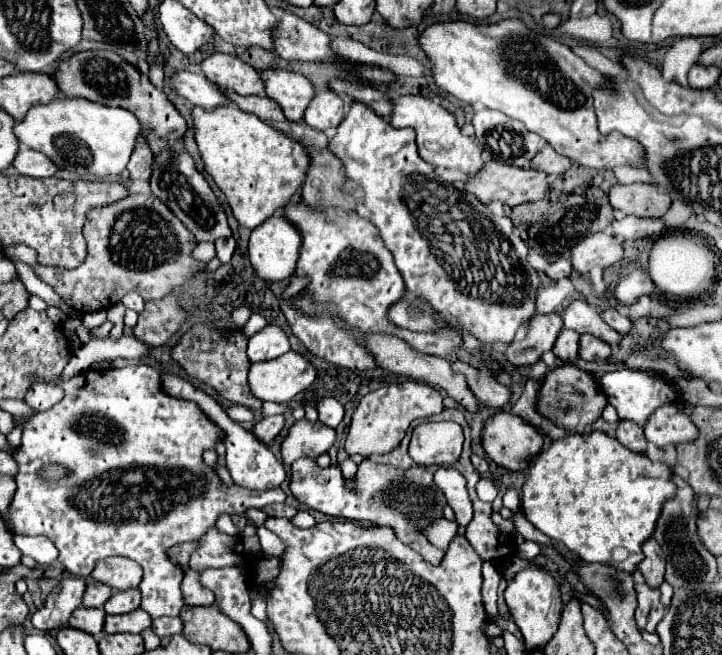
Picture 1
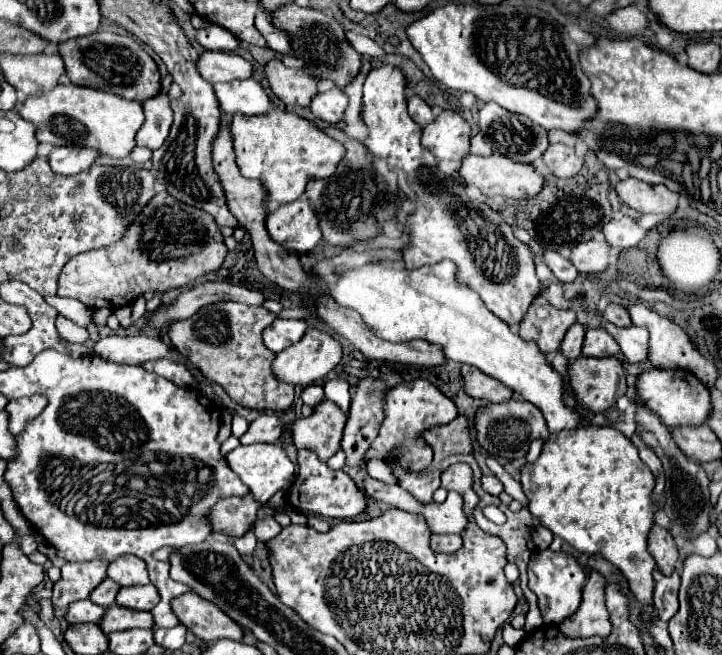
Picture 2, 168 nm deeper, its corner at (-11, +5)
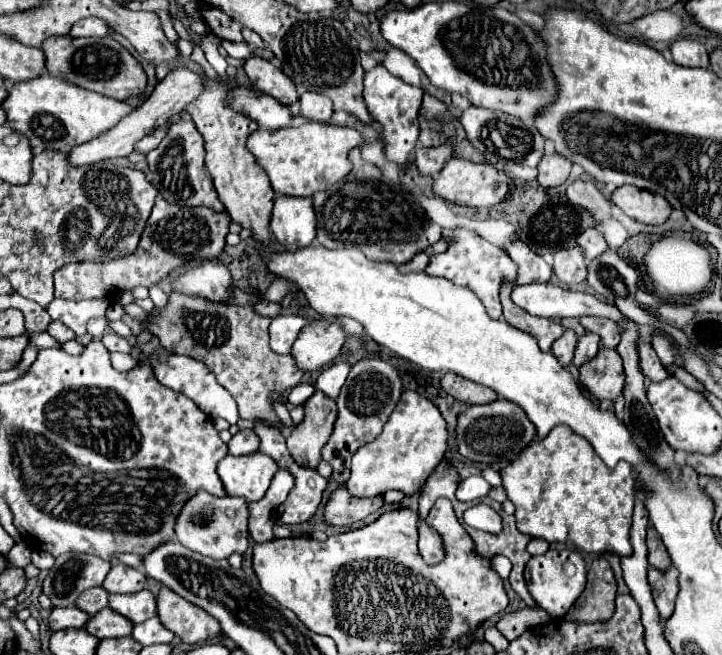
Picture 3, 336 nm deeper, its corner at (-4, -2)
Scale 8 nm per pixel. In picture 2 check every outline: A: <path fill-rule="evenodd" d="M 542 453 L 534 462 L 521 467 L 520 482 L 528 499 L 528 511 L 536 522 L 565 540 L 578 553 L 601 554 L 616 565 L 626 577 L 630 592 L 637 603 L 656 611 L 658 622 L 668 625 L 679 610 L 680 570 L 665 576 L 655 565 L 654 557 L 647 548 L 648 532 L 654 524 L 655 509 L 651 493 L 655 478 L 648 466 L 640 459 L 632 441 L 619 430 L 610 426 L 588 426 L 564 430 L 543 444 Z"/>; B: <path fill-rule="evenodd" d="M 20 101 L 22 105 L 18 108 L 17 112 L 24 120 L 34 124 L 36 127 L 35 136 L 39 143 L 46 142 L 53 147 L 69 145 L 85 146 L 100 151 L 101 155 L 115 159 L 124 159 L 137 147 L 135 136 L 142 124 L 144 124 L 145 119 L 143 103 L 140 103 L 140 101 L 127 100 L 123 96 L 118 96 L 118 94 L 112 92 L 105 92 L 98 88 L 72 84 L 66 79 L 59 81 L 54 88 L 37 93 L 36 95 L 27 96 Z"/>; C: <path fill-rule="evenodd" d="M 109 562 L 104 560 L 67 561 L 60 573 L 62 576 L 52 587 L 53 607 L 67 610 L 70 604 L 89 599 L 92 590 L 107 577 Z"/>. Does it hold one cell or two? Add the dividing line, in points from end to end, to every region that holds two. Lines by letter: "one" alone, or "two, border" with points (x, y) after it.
A: two, border (656, 566), (652, 571), (654, 581), (653, 607)
B: one
C: one

